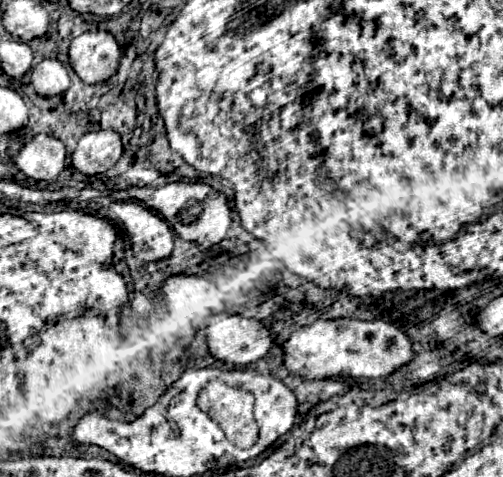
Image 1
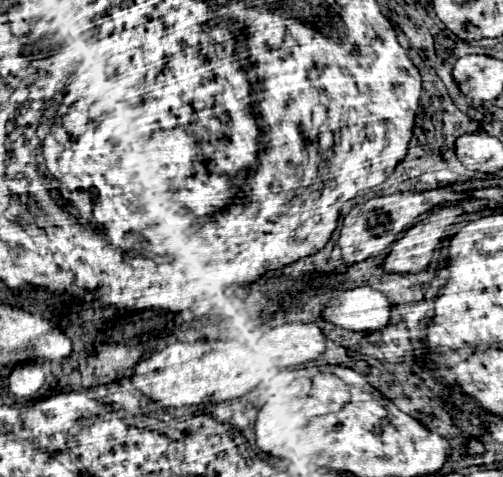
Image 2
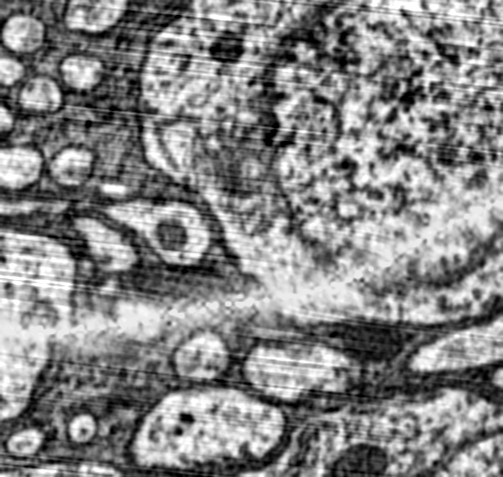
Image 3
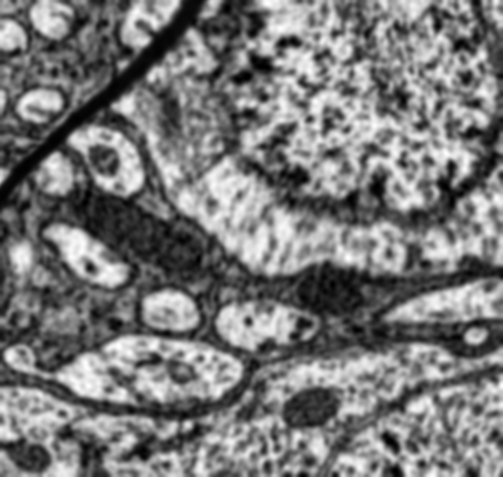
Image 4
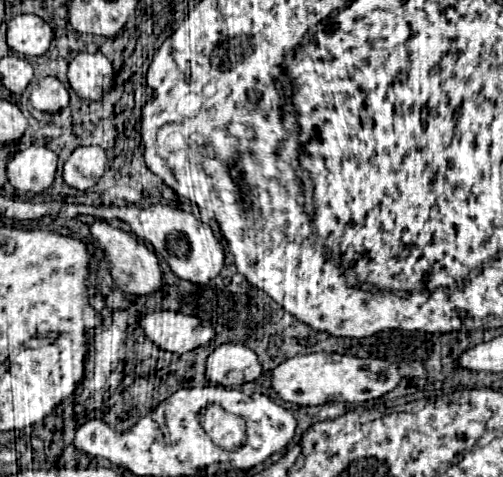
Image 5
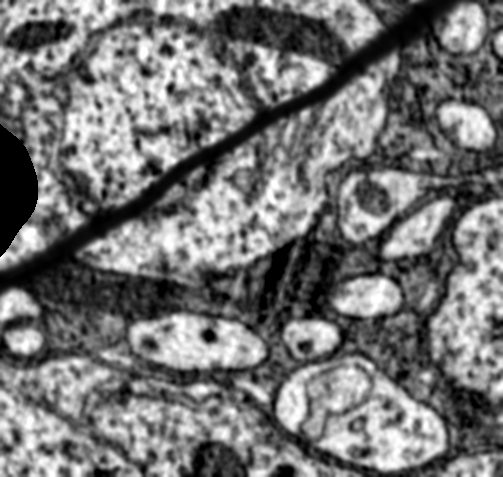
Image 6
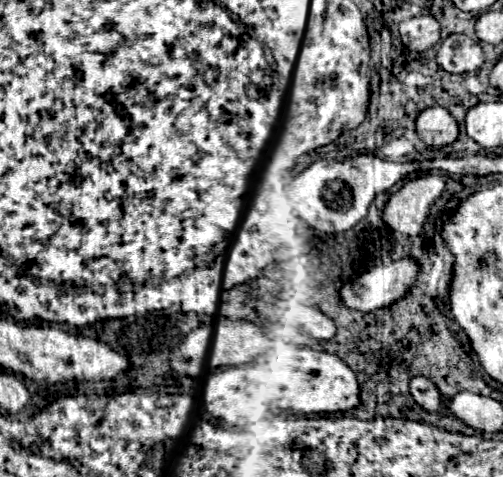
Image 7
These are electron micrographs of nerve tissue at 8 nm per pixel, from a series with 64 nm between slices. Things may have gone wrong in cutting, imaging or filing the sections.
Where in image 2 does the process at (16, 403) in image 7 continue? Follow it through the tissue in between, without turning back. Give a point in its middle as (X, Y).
(25, 380)

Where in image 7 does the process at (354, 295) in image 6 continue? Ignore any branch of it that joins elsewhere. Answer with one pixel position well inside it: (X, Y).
(382, 288)

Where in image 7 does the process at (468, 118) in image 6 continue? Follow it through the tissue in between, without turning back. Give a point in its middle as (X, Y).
(435, 127)

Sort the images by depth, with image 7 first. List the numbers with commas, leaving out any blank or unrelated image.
7, 3, 4, 5, 1, 2, 6

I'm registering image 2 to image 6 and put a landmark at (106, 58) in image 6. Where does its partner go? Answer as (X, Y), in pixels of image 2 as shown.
(105, 44)

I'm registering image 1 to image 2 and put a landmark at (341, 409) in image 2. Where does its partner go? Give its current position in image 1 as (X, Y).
(200, 413)

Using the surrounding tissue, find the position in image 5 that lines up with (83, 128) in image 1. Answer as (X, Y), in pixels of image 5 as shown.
(77, 139)

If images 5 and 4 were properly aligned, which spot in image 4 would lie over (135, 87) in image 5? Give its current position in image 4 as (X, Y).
(107, 38)

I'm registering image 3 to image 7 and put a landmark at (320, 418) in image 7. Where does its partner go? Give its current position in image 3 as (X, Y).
(177, 472)

